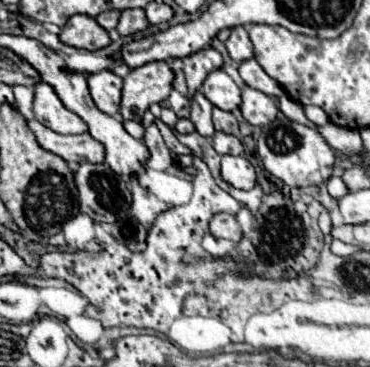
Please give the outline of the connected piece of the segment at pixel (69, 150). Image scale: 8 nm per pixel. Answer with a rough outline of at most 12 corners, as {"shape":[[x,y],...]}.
{"shape":[[38,120],[28,126],[42,148],[68,164],[104,162],[88,132],[58,134]]}

